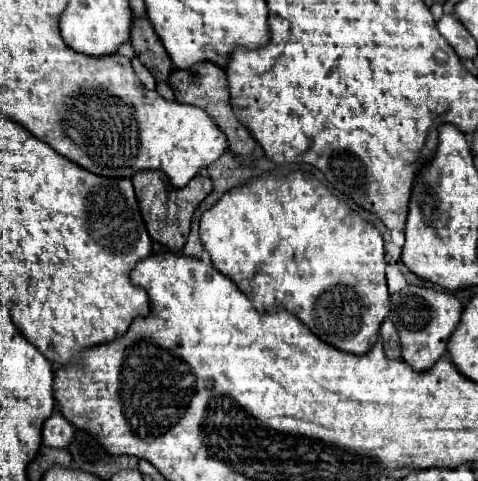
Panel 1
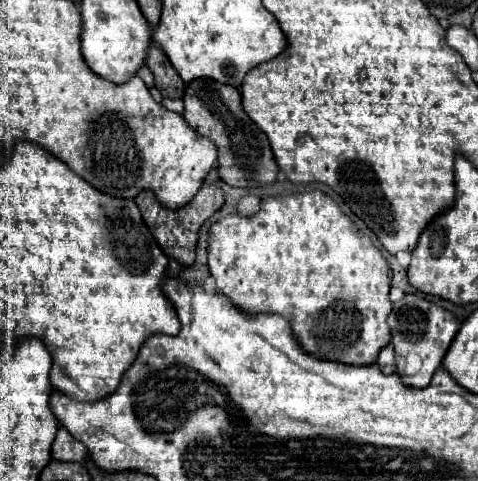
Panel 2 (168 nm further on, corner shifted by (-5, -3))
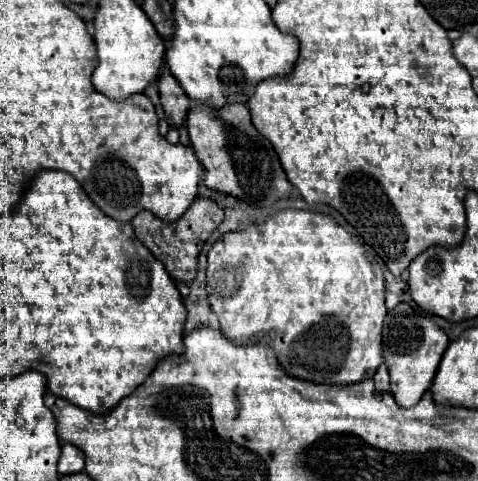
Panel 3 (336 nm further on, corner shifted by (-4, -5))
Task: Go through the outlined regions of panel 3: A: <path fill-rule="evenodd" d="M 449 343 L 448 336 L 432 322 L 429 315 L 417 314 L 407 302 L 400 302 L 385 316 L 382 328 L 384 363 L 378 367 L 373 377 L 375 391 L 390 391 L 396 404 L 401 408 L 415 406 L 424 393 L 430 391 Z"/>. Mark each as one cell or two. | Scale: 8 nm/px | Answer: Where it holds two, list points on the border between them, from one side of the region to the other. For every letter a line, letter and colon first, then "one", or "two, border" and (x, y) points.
A: two, border (382, 363), (387, 367), (389, 390)

